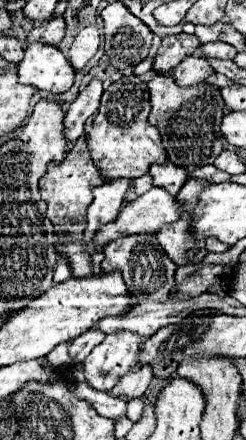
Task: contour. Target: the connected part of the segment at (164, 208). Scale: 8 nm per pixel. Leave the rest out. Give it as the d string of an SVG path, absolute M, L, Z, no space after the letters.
M151 187L145 195L127 203L113 223L101 225L97 237L93 237L93 249L103 251L105 245L117 237L137 235L137 233L157 233L165 223L173 223L181 217L181 209L175 197L169 197L165 189Z

